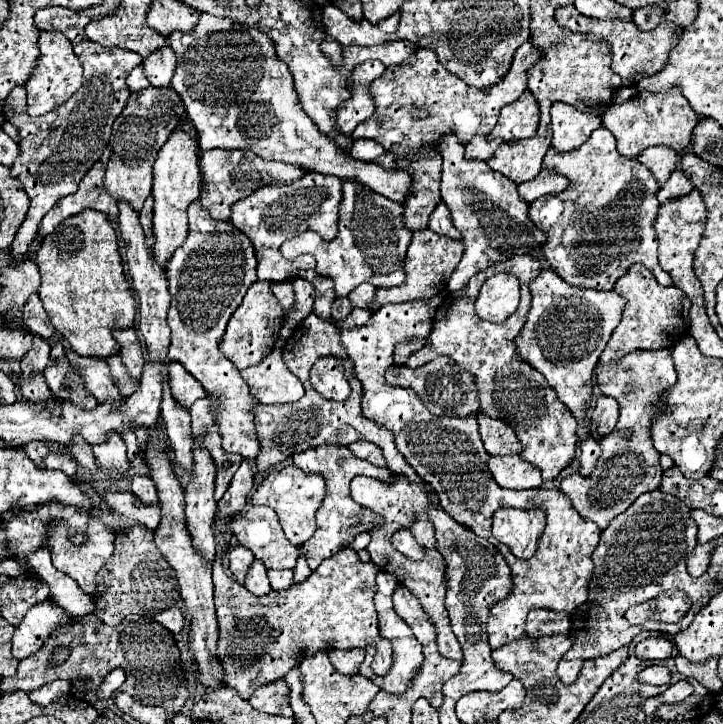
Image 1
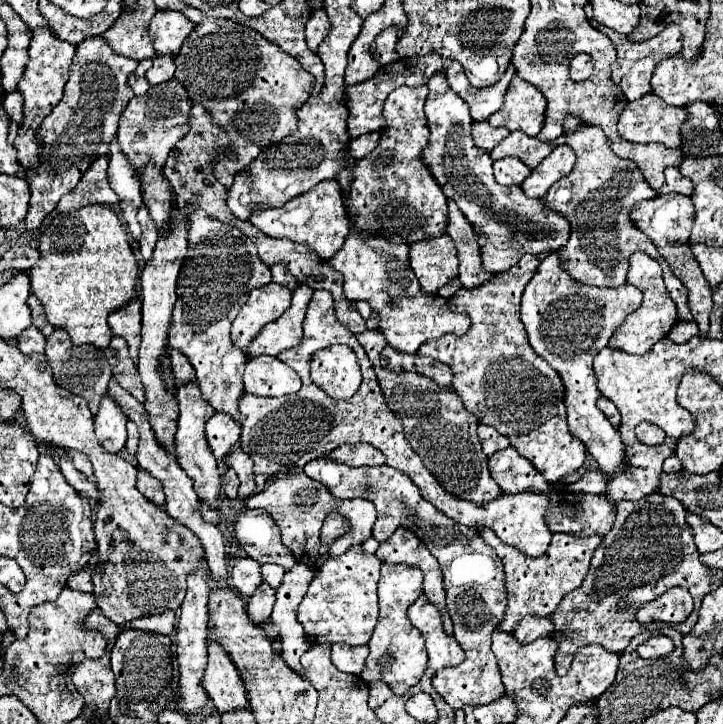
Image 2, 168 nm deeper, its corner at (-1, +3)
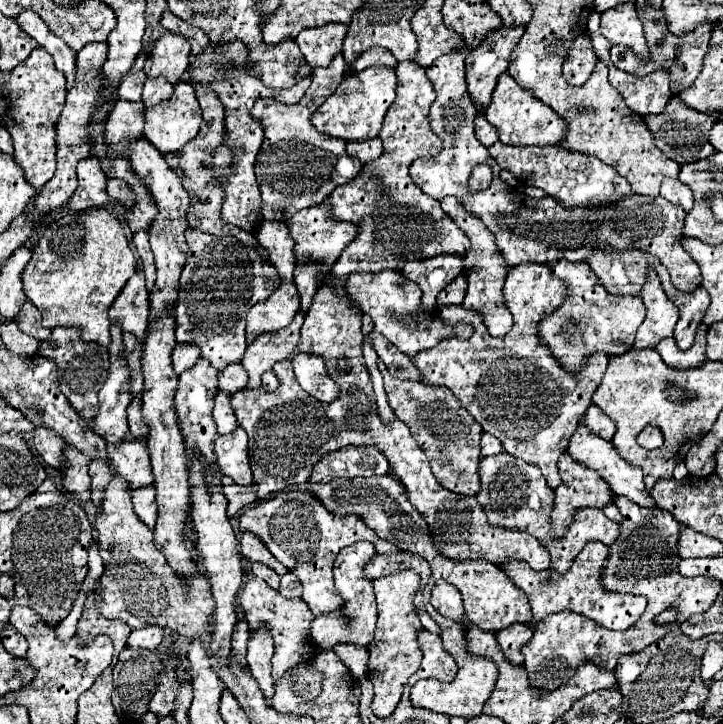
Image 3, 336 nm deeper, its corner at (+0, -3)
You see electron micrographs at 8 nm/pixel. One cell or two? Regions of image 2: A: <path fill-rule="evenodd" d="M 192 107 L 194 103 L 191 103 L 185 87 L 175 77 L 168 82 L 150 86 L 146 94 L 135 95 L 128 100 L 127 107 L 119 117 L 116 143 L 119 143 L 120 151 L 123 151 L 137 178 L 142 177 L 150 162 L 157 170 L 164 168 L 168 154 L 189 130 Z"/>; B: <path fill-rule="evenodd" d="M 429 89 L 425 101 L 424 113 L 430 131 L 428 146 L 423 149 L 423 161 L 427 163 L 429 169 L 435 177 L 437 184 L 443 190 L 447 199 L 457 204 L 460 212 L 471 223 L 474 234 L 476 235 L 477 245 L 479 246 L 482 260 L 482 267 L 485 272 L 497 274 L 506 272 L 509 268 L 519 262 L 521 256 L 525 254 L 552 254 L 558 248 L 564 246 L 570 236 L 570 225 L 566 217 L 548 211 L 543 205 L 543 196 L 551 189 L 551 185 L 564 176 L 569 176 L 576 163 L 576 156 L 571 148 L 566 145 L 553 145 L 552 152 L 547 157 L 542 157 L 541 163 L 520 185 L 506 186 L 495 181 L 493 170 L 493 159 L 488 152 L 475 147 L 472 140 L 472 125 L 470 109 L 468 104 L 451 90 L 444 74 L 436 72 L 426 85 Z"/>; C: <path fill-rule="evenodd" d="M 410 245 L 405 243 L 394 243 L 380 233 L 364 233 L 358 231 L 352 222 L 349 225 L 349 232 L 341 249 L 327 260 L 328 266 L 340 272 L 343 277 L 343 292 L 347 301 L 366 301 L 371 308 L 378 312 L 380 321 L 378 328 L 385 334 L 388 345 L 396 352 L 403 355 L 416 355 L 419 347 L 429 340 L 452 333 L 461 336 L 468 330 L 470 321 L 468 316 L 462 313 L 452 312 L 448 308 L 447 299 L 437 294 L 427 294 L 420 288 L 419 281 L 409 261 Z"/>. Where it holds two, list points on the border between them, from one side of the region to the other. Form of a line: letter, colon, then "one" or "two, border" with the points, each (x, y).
A: one
B: two, border (520, 185), (521, 189), (529, 197), (541, 199)
C: one

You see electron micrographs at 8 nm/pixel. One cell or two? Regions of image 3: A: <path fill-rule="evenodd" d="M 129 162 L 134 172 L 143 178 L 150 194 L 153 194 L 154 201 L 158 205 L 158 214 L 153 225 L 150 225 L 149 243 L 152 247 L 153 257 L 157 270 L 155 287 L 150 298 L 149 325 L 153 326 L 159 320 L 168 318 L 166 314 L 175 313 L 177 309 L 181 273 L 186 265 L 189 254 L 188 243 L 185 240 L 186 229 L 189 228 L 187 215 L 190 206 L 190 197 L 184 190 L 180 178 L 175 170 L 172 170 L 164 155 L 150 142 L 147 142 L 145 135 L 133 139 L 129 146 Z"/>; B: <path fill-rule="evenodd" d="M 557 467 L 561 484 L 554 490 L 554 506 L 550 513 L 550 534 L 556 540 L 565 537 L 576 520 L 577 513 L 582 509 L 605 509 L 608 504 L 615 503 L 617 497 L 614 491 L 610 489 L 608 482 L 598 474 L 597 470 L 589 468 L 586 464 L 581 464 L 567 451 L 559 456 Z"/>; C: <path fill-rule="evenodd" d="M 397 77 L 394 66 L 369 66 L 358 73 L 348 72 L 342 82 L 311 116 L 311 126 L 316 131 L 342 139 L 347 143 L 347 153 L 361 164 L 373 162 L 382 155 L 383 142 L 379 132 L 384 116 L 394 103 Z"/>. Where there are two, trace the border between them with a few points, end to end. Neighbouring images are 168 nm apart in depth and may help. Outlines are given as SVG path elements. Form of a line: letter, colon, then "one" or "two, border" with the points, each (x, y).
A: one
B: one
C: two, border (378, 137), (362, 141), (347, 143)

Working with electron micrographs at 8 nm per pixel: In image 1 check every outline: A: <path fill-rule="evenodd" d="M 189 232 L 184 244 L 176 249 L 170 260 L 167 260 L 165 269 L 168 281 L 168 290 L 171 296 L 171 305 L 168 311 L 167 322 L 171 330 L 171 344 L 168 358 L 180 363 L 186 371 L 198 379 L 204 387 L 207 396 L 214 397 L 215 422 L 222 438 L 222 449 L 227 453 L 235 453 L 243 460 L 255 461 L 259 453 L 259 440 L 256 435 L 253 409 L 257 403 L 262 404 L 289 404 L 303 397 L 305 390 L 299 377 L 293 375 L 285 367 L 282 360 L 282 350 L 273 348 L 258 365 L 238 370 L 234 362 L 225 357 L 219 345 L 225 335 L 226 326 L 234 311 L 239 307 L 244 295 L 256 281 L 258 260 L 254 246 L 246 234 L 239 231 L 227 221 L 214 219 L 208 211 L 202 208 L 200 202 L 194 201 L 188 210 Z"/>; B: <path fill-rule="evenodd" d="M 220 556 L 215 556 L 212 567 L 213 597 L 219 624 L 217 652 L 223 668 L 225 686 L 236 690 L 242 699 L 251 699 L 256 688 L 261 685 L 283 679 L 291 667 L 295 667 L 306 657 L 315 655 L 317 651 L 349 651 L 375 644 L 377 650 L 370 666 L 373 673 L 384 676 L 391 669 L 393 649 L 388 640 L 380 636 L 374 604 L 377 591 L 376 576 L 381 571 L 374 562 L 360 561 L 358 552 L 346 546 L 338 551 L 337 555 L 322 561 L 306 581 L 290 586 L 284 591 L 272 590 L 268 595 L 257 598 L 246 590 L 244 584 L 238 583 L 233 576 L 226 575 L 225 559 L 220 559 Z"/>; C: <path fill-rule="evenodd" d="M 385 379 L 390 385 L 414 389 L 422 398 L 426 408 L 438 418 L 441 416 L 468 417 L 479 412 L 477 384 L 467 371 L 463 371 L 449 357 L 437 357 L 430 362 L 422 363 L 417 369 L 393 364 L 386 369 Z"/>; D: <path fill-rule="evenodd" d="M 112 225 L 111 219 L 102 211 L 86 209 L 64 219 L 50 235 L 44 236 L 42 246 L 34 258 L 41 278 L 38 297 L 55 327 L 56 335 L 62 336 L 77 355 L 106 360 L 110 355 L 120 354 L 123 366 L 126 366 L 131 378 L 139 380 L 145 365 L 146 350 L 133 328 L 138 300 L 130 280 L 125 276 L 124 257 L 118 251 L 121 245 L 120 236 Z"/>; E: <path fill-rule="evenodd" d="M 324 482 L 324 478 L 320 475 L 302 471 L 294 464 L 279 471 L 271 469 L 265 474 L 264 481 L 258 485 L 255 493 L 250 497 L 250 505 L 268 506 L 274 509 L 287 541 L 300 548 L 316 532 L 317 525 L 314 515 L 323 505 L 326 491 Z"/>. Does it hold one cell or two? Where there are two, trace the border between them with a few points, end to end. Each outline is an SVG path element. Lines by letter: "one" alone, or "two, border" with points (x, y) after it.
A: two, border (240, 370), (240, 375), (247, 385), (249, 392), (258, 402)
B: one
C: one
D: two, border (132, 327), (116, 328), (111, 333), (118, 345), (119, 353)
E: one

